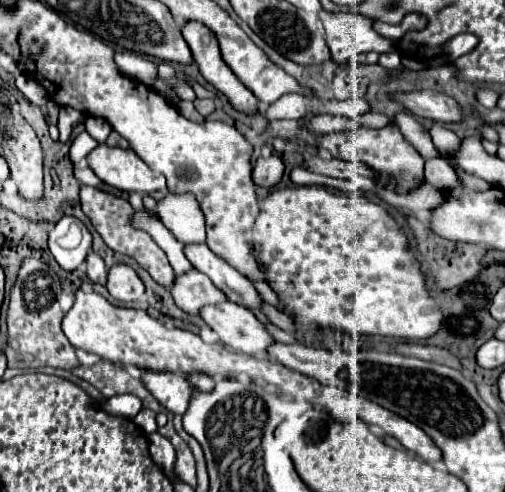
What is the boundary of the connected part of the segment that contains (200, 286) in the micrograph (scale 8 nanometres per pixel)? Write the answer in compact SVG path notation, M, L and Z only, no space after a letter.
M190 270L176 278L172 296L178 308L194 316L198 316L204 306L220 304L226 300L226 296L212 284L212 280L208 280L206 274L200 274L198 270Z

